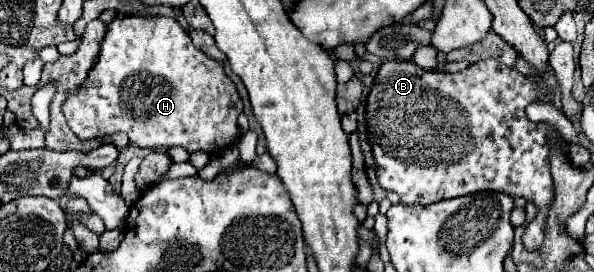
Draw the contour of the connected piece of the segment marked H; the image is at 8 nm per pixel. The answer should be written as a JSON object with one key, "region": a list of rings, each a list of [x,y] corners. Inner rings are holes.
{"region":[[[116,17],[104,35],[98,59],[80,89],[66,93],[62,113],[78,139],[96,139],[102,135],[126,133],[132,143],[148,149],[184,147],[186,151],[204,151],[208,155],[224,153],[238,141],[238,115],[242,101],[234,81],[224,73],[222,63],[206,57],[194,47],[188,33],[174,17]]]}

